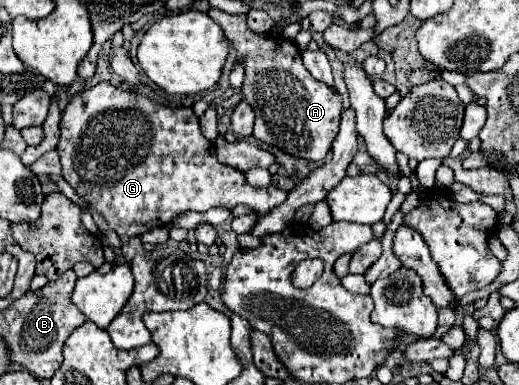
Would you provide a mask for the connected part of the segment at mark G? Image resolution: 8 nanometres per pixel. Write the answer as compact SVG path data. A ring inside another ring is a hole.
M101 82L75 94L65 106L61 112L61 140L57 144L57 152L61 156L63 178L83 198L91 212L105 218L107 226L117 232L121 242L141 236L155 226L165 226L181 212L205 212L215 206L233 210L237 204L245 204L261 218L271 212L271 208L277 208L283 200L287 200L285 190L277 186L253 188L247 184L243 172L219 164L215 144L201 134L199 118L191 108L161 106L145 96L135 96L127 90L115 88L109 82Z

